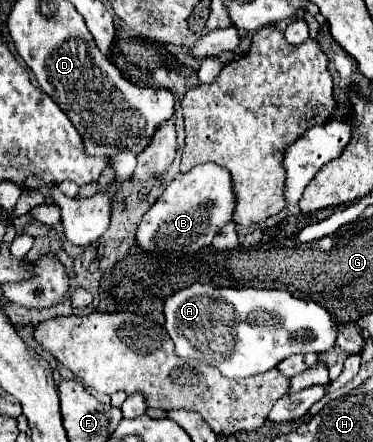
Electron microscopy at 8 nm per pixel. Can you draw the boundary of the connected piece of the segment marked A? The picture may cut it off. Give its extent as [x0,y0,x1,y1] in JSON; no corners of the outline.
[165,283,339,377]

